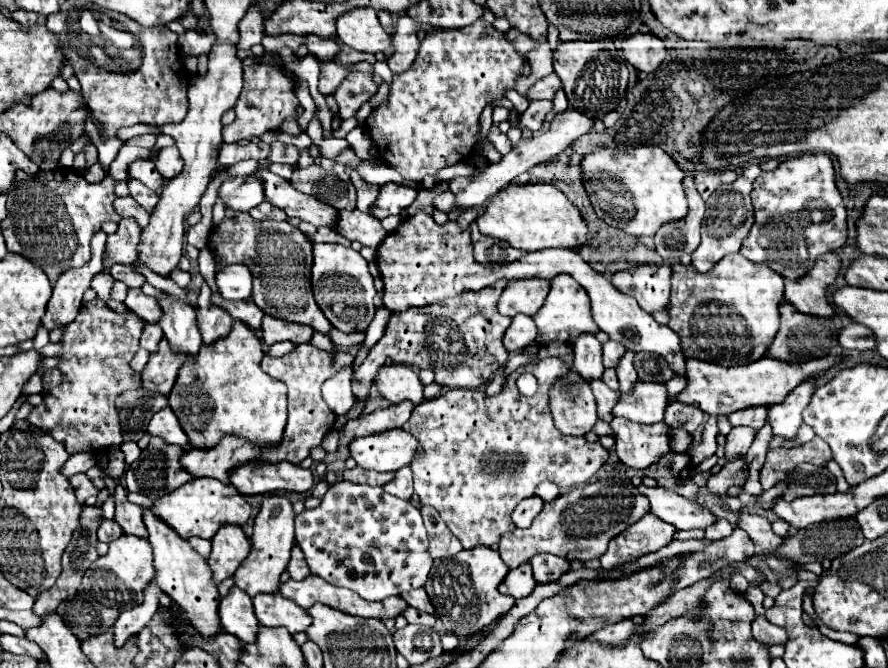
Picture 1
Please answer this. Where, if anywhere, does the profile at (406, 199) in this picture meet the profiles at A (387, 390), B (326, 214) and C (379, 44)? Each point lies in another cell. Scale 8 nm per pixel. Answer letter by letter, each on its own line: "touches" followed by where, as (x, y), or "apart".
A: apart
B: apart
C: apart

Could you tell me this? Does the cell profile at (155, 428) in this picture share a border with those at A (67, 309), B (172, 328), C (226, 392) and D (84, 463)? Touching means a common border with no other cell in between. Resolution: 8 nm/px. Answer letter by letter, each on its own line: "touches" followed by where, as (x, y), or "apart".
A: apart
B: apart
C: touches (180, 424)
D: apart

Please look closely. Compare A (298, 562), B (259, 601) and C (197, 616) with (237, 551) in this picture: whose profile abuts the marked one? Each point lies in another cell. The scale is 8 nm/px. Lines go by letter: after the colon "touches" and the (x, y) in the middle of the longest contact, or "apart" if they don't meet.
A: apart
B: apart
C: touches (211, 570)

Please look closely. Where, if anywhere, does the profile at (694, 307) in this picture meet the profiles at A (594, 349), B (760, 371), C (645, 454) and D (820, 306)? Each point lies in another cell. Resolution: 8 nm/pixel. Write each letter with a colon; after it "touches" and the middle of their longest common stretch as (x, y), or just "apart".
A: apart
B: touches (722, 364)
C: apart
D: touches (783, 289)

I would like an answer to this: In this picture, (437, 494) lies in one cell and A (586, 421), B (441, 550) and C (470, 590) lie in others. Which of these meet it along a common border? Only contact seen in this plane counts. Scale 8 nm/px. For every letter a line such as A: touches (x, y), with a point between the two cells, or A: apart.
A: touches (551, 413)
B: touches (444, 522)
C: touches (476, 546)

